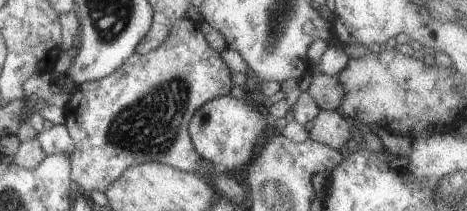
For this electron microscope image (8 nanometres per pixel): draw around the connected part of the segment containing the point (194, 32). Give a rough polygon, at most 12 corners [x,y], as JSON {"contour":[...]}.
{"contour":[[198,23],[64,108],[76,190],[127,168],[207,170],[189,122],[230,95]]}

